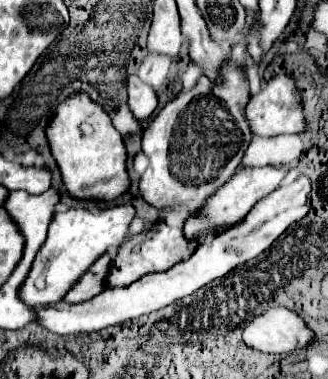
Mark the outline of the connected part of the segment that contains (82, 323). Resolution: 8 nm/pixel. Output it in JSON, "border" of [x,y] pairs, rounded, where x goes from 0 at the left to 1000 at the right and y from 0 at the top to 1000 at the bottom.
{"border":[[[912,467],[893,483],[857,488],[851,499],[826,504],[814,520],[790,525],[777,536],[777,546],[765,551],[765,562],[747,573],[747,583],[729,599],[710,599],[674,620],[662,620],[655,631],[613,641],[601,652],[601,662],[527,699],[509,715],[473,715],[473,720],[448,720],[430,736],[405,741],[387,757],[345,757],[326,763],[320,773],[235,799],[235,805],[210,805],[210,799],[186,799],[174,810],[107,810],[113,821],[113,847],[180,884],[216,884],[216,879],[277,879],[277,873],[308,873],[320,863],[338,858],[363,858],[399,842],[418,842],[430,831],[448,831],[460,821],[497,815],[509,805],[521,805],[527,794],[582,778],[588,768],[601,768],[607,757],[643,747],[662,731],[692,726],[704,710],[716,710],[723,699],[741,699],[747,689],[784,678],[790,668],[802,668],[808,657],[826,652],[826,641],[899,583],[924,578],[948,546],[942,536],[942,509],[948,509],[948,472],[942,467]]]}

